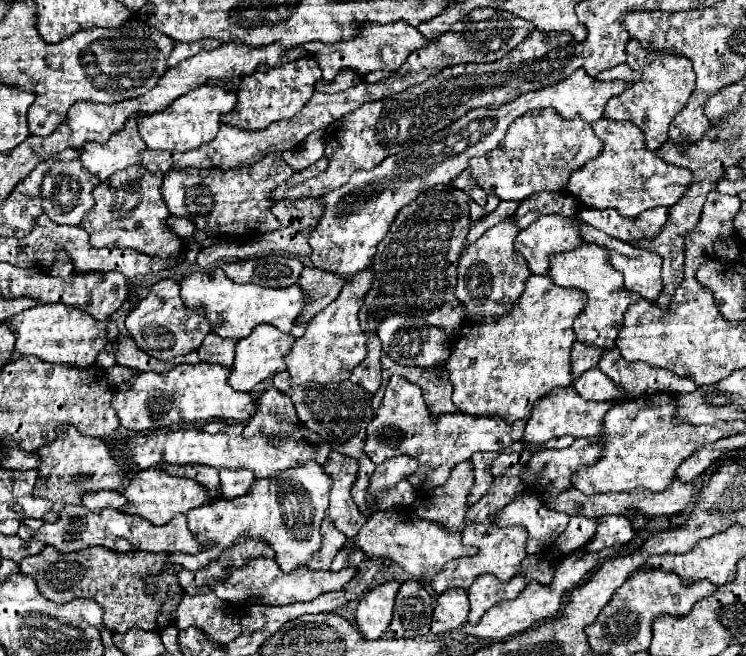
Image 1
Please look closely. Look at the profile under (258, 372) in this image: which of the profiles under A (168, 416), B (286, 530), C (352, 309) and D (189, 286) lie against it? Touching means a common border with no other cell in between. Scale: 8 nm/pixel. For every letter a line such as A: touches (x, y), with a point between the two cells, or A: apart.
A: touches (233, 387)
B: apart
C: touches (287, 352)
D: touches (266, 323)

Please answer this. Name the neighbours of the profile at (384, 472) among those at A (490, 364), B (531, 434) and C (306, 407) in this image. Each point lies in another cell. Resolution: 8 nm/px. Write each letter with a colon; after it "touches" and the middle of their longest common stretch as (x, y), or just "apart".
A: apart
B: apart
C: touches (368, 483)

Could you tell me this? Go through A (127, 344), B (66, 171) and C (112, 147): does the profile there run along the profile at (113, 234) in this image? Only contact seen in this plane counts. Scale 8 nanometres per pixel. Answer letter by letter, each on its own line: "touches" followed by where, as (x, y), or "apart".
A: apart
B: touches (93, 204)
C: touches (120, 171)

